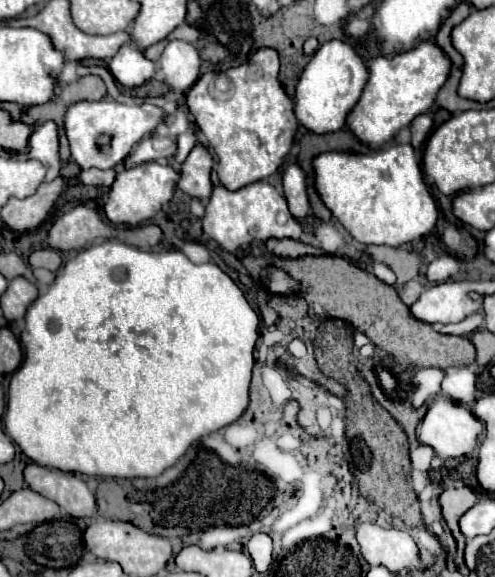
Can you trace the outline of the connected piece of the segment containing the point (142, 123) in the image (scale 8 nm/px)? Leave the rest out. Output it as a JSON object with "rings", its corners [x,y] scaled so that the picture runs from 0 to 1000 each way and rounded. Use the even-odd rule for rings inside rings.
{"rings":[[[158,175],[137,185],[133,203],[129,203],[129,220],[133,220],[133,237],[141,244],[141,265],[145,276],[158,282],[162,293],[226,293],[238,282],[246,282],[267,255],[291,237],[303,234],[319,210],[327,206],[327,192],[311,182],[287,179],[287,182],[251,182],[234,175]],[[202,234],[222,234],[222,262],[206,265],[198,255],[198,237]]]}

